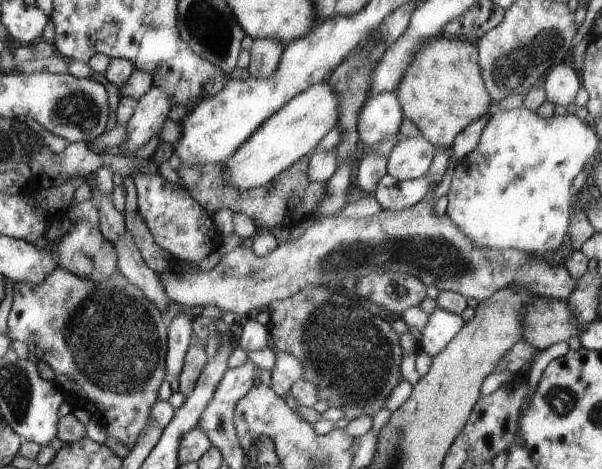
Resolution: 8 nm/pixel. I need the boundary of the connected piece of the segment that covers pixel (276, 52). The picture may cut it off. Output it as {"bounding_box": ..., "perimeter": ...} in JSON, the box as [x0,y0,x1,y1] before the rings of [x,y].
{"bounding_box":[248,38,284,78],"perimeter":[[[257,38],[253,40],[250,51],[248,71],[254,78],[269,77],[280,65],[284,50],[280,41],[275,39]]]}

